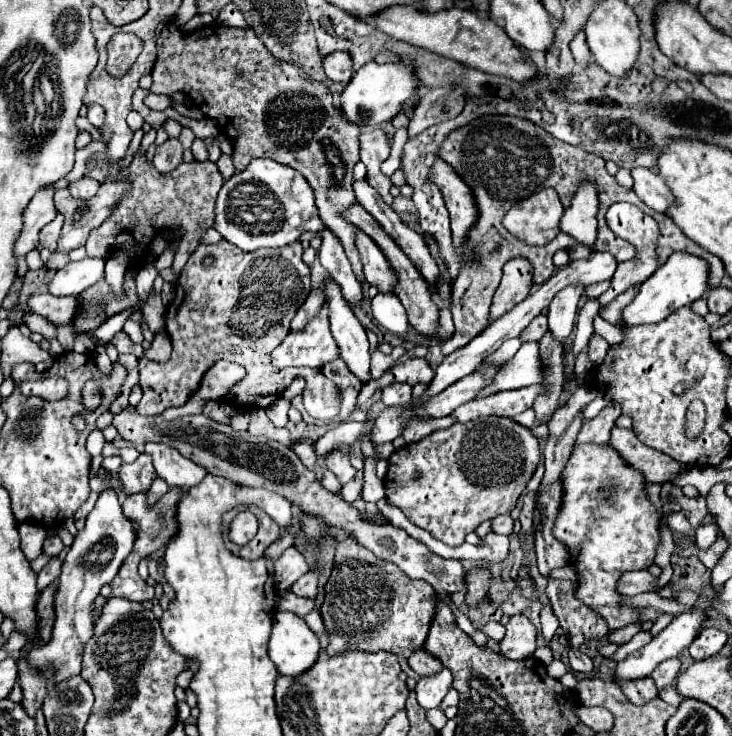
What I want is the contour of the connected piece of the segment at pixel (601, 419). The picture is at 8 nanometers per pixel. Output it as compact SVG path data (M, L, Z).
M609 403L605 409L601 409L601 413L597 417L583 423L577 443L599 443L599 445L609 443L609 433L619 415L621 415L621 405Z

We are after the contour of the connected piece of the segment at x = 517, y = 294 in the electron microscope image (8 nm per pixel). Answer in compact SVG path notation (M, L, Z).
M515 257L509 259L503 267L501 283L493 295L491 303L491 319L497 319L509 311L509 307L515 307L521 303L533 285L533 265L527 259Z

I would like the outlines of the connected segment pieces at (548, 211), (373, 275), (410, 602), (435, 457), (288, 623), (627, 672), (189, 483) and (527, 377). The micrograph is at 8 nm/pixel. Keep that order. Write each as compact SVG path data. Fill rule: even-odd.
M545 189L515 203L503 219L503 225L527 245L547 245L561 231L557 227L563 215L563 205L557 191Z
M363 231L355 233L355 247L359 251L361 263L363 263L363 275L369 285L379 287L379 291L393 291L395 285L395 275L393 269L389 267L385 255L377 247L377 243L365 235Z
M349 535L345 541L337 545L335 551L335 567L329 575L329 581L325 585L325 601L319 609L325 631L331 635L327 645L327 655L341 655L341 651L365 651L365 653L377 653L377 651L389 651L395 655L401 655L409 659L411 653L423 647L429 627L435 619L435 589L427 585L421 579L407 577L397 565L383 561L381 565L371 565L369 557L373 557L369 551L363 551L363 547Z
M477 419L469 423L455 423L449 429L439 429L433 435L421 439L419 443L405 445L389 457L387 469L387 489L385 495L389 505L399 507L405 517L417 527L429 531L435 539L449 547L459 547L465 543L465 535L475 531L483 521L497 517L499 513L511 513L521 491L529 483L537 463L541 459L539 441L531 435L527 427L517 425L511 419ZM415 471L421 471L419 479L413 479Z
M275 613L269 657L281 675L303 675L315 665L319 651L319 639L313 631L309 631L309 627L305 627L303 619L289 613Z
M705 609L675 617L657 637L651 639L651 643L647 643L645 647L637 649L627 659L617 663L613 681L615 679L635 681L649 677L661 661L673 655L681 655L681 651L689 647L689 643L697 637L703 621L705 621Z
M147 443L145 453L151 453L157 477L161 477L169 487L189 489L201 483L207 475L203 467L195 465L191 459L185 459L183 455L177 455L177 451L165 447L163 443Z
M523 343L517 355L497 371L491 385L483 387L475 399L483 399L499 391L523 389L543 381L545 381L545 365L541 363L541 357L539 357L539 345Z

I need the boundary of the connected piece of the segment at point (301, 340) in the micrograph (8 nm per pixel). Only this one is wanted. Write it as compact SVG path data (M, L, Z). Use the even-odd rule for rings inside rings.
M327 301L319 313L301 331L291 331L285 341L273 351L271 361L277 369L283 367L317 367L339 357L339 347L329 331Z

